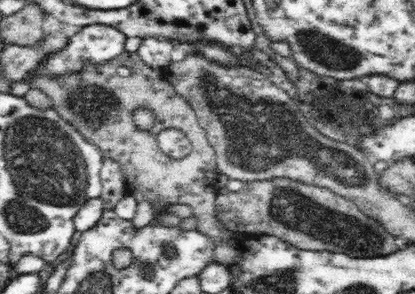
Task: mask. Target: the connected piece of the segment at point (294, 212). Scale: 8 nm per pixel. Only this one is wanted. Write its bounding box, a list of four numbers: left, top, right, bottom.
[217,179,399,258]

